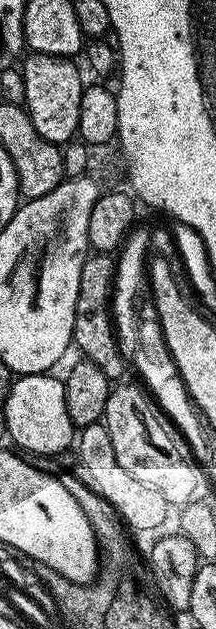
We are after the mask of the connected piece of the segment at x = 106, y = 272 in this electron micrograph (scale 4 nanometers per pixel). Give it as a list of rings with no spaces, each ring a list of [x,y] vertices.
[[[110,253],[87,254],[84,265],[80,269],[80,293],[76,297],[74,310],[74,337],[73,346],[78,347],[78,355],[92,361],[104,377],[112,381],[123,378],[126,371],[127,356],[122,355],[118,348],[115,320],[112,318],[112,288],[115,284],[116,259]]]

